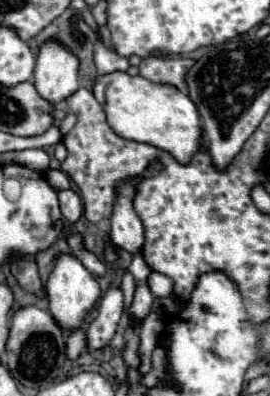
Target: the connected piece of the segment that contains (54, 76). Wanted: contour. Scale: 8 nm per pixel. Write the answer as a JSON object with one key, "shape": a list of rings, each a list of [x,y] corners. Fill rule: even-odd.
{"shape":[[[46,40],[36,56],[34,86],[50,104],[64,102],[80,88],[78,82],[80,60],[60,42]]]}

